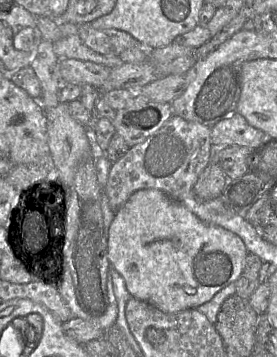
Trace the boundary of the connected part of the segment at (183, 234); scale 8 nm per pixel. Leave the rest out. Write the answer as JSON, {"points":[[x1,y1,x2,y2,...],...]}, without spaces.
{"points":[[158,189,134,192,115,212,108,231,107,257,111,266,123,277,127,291,132,297,165,313,196,309,210,301,216,293,242,275,248,253,238,235,201,221,179,200]]}

